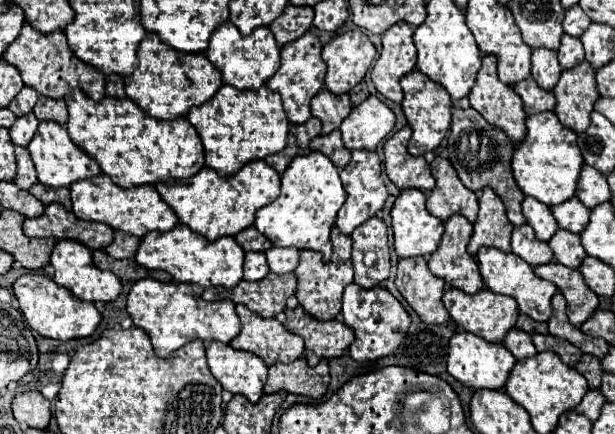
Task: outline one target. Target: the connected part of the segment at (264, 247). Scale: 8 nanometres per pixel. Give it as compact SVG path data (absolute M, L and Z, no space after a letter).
M248 227L244 229L242 233L238 233L234 237L238 241L238 245L244 249L244 251L268 251L272 247L272 243L262 237L262 233L258 233L256 227Z

